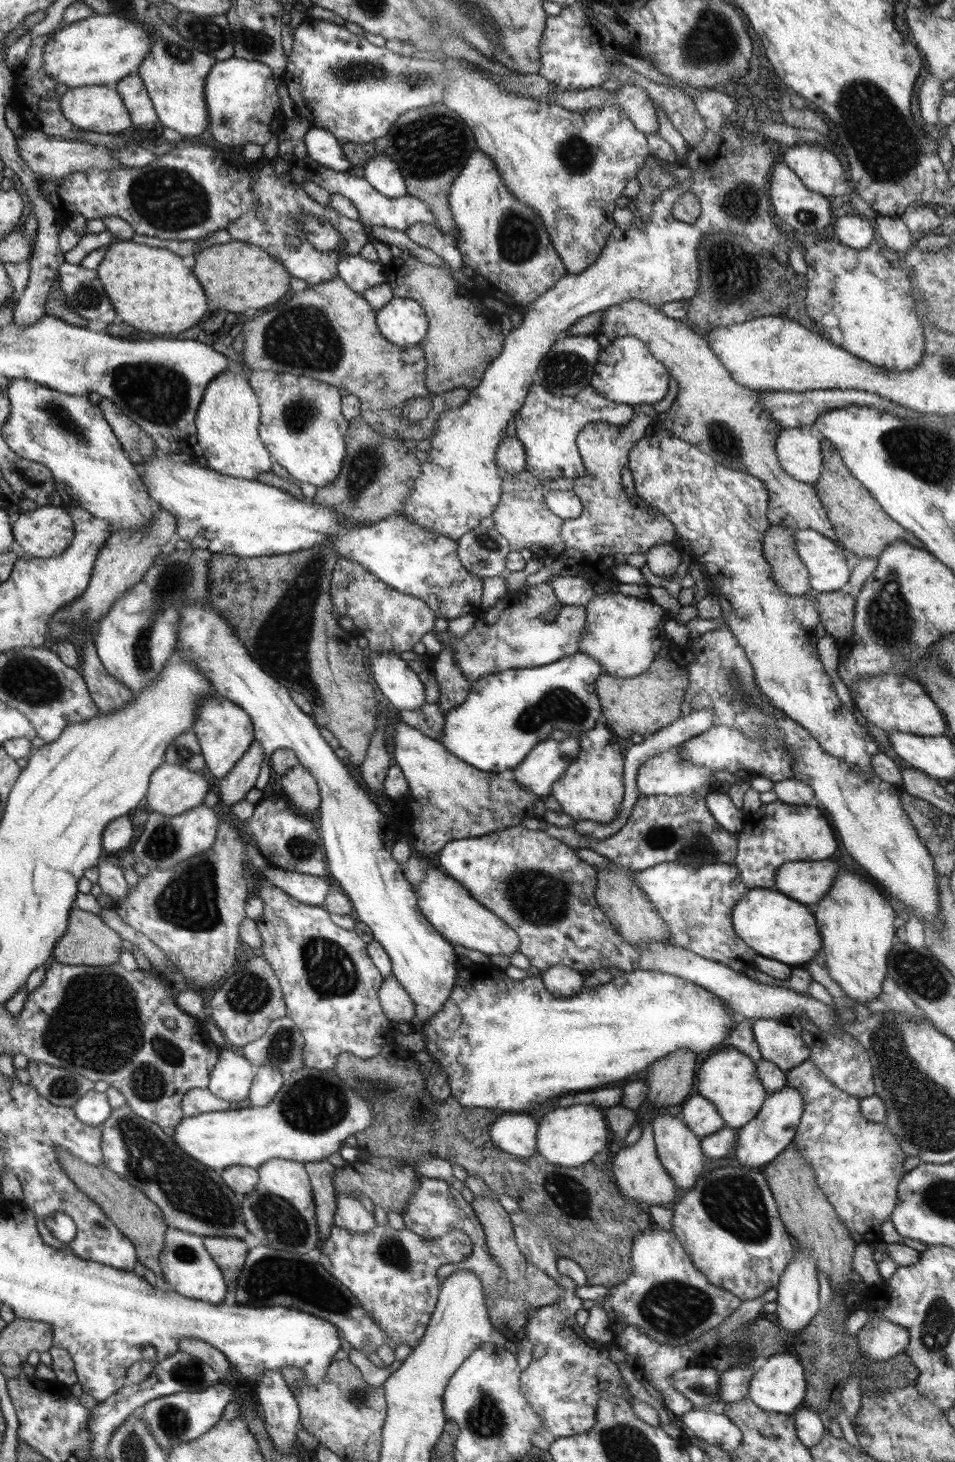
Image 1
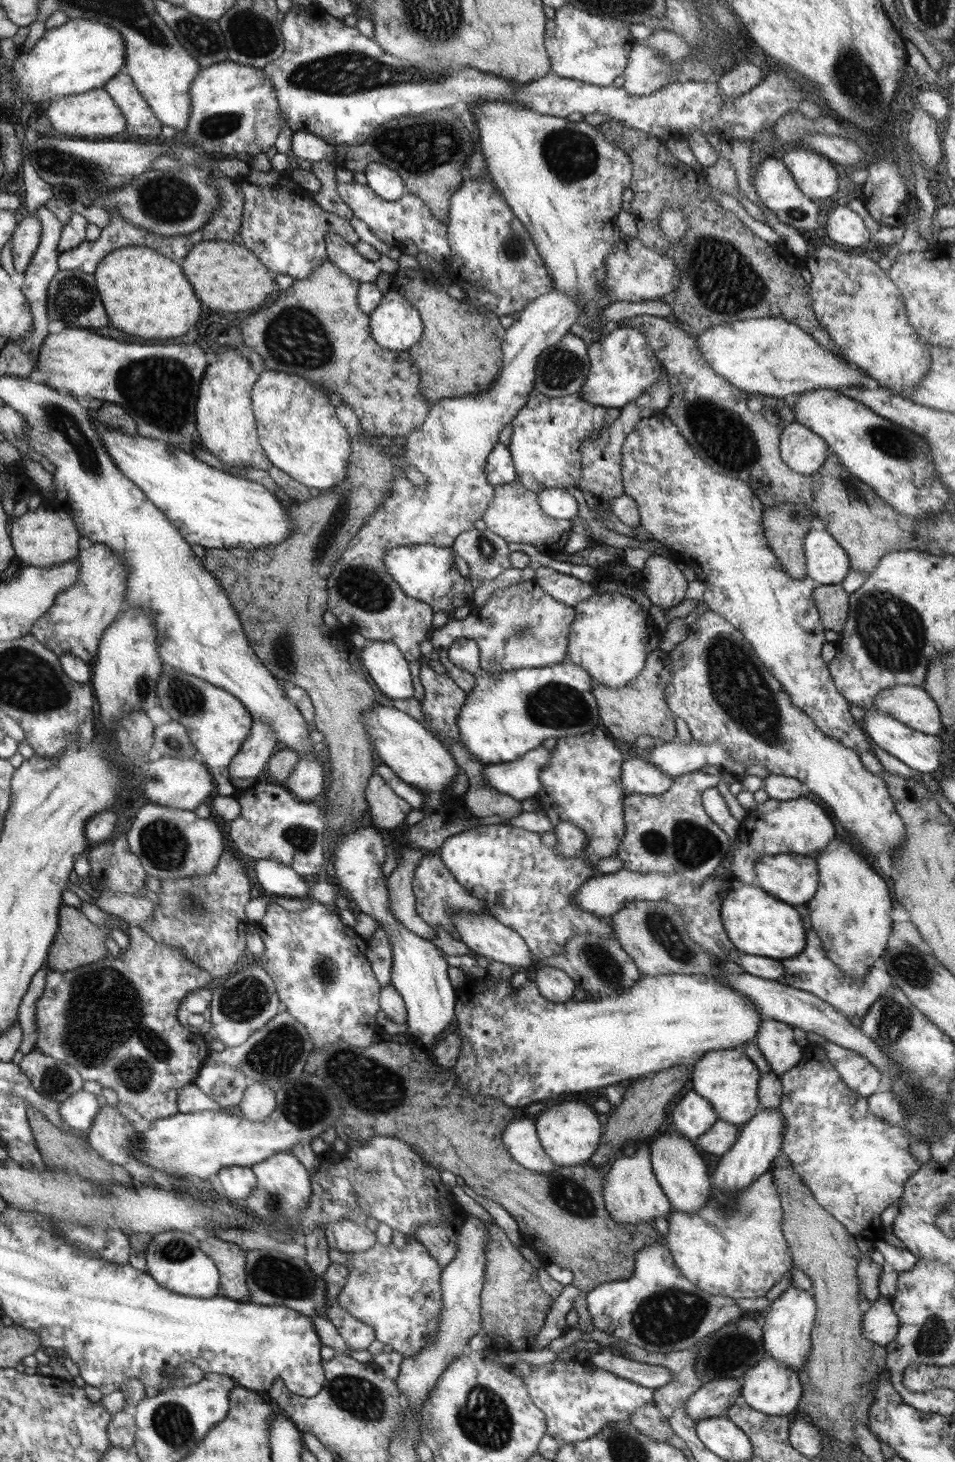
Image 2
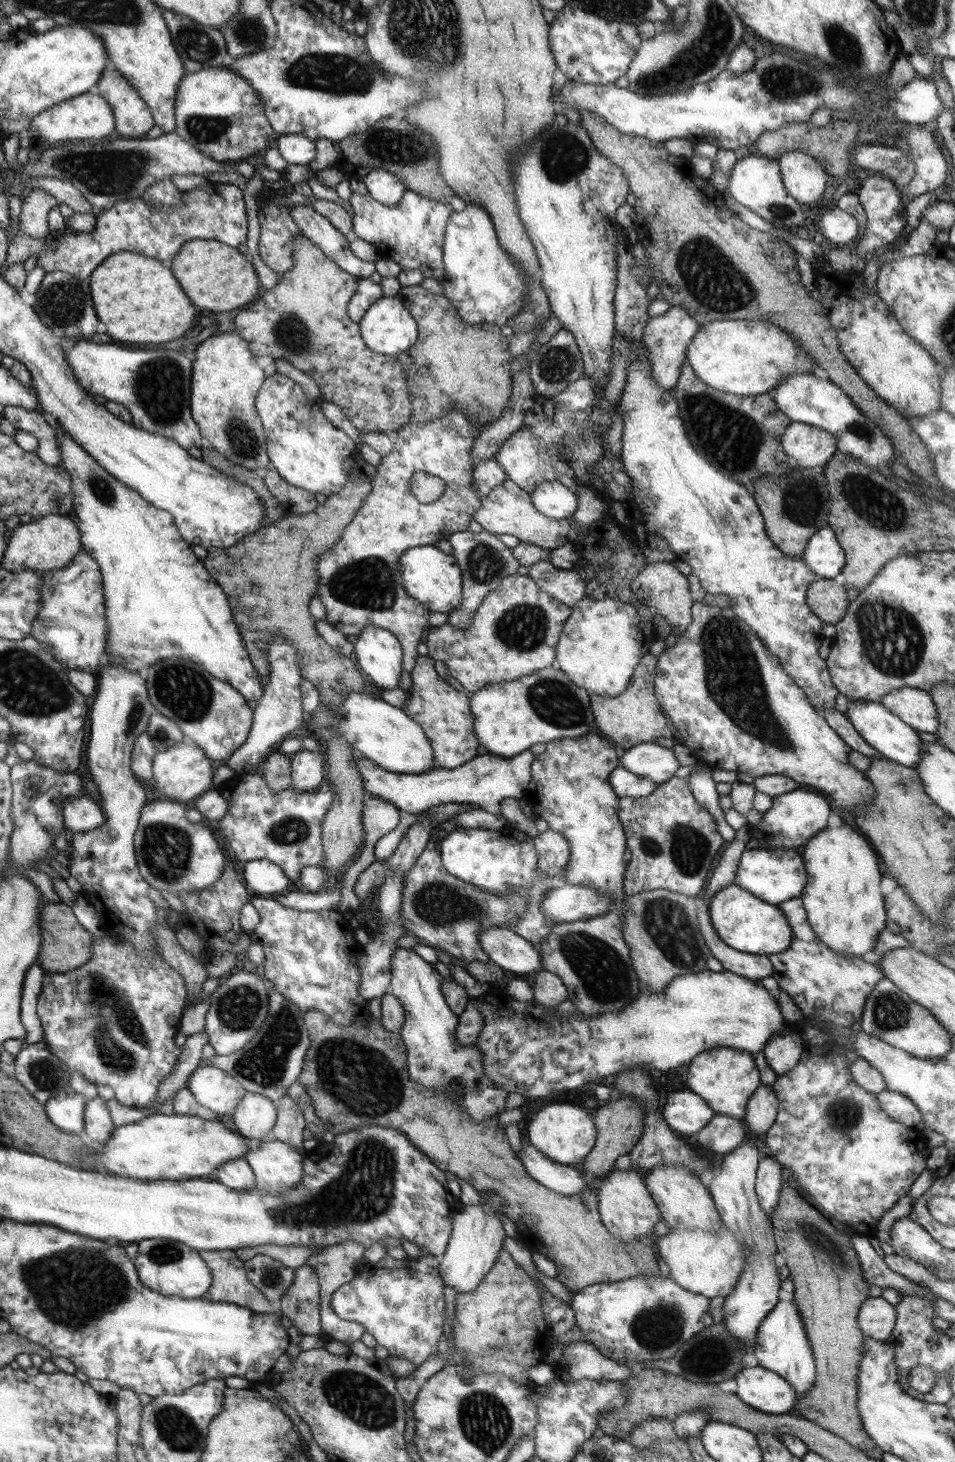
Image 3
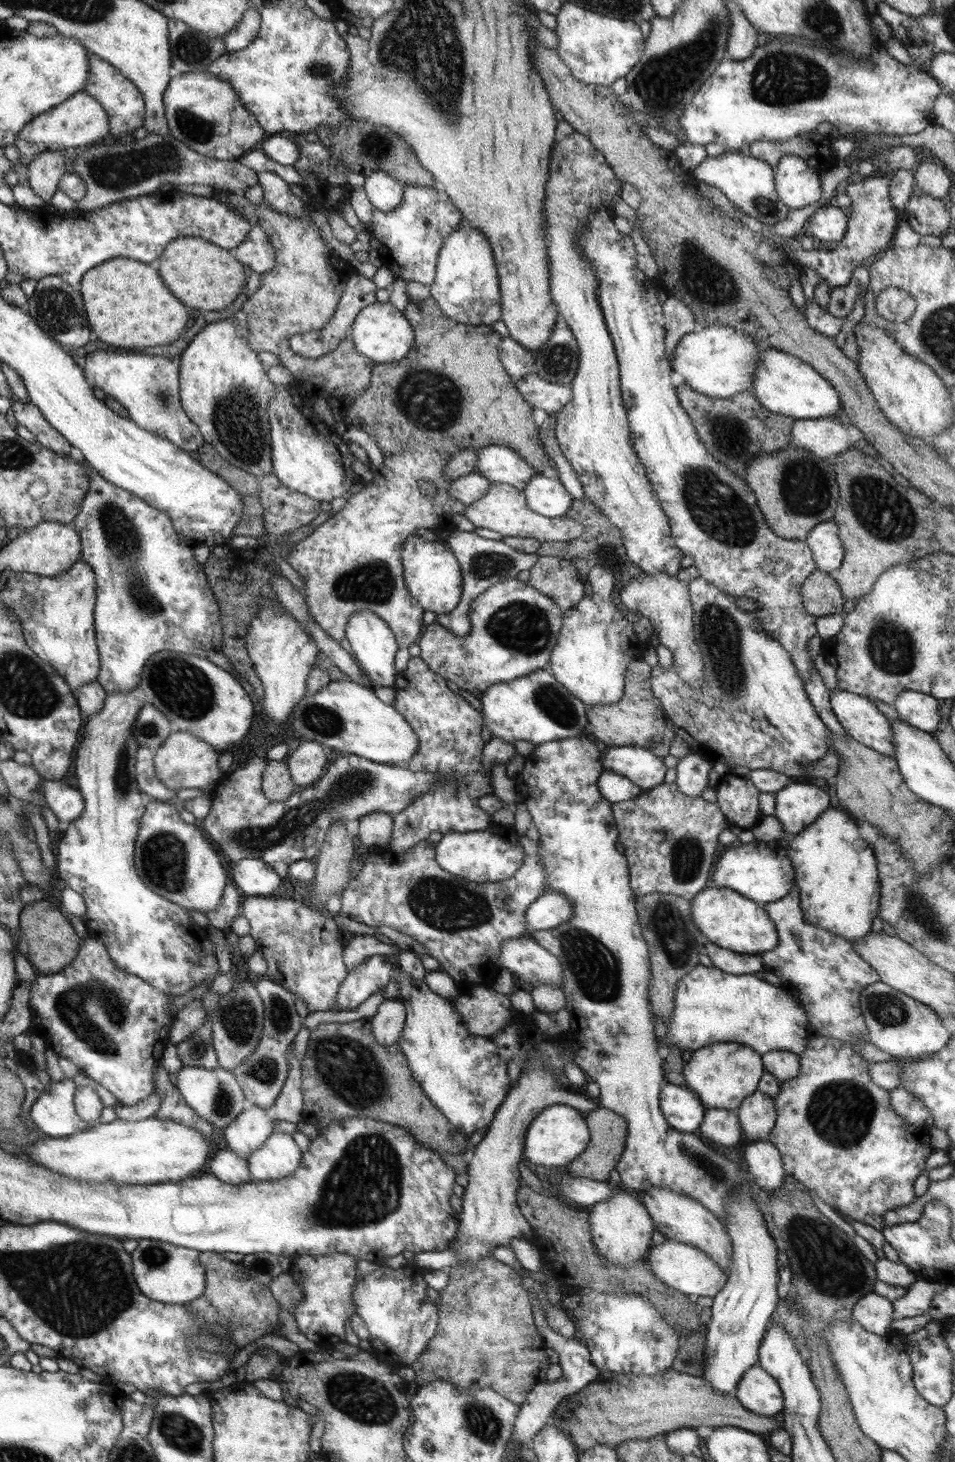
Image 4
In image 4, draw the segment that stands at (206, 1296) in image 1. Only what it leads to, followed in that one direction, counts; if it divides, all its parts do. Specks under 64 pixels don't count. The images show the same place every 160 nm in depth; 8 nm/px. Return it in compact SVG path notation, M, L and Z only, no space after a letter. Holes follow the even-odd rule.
M140 1239L133 1257L133 1277L138 1288L147 1297L165 1304L192 1304L205 1292L205 1265L198 1262L199 1250L162 1242L161 1240Z

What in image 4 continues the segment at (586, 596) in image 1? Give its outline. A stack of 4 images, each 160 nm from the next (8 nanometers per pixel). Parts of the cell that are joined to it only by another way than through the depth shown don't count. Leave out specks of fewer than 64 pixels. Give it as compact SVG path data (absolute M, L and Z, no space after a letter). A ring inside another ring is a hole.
M539 556L530 570L528 582L532 588L552 598L564 612L585 597L586 588L574 564L554 556Z

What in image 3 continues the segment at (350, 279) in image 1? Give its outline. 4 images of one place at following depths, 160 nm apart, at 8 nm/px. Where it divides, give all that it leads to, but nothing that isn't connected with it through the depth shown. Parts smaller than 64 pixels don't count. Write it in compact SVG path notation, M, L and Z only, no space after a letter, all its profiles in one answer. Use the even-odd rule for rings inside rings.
M294 204L290 206L288 213L297 221L301 234L309 237L346 272L353 273L360 280L376 271L375 262L360 260L351 251L345 235L328 218L319 214L315 207Z

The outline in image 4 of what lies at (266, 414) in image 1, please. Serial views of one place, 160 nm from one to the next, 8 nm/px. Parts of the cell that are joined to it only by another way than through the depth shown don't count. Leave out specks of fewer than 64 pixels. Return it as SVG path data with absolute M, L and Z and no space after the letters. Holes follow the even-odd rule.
M277 386L277 390L270 401L270 436L272 437L272 461L273 473L284 486L294 492L300 492L317 500L319 503L323 500L332 501L334 498L340 498L348 492L348 488L354 482L354 472L352 472L352 463L356 460L352 456L352 451L348 447L348 441L339 434L330 434L330 438L322 436L304 416L302 412L292 404L292 396L286 390L286 386Z

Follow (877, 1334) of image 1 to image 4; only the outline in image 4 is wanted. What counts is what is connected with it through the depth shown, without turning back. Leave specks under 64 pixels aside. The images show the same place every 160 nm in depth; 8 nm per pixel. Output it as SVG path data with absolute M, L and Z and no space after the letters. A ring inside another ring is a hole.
M875 1292L863 1297L854 1306L852 1318L856 1319L866 1330L886 1335L894 1319L893 1303Z

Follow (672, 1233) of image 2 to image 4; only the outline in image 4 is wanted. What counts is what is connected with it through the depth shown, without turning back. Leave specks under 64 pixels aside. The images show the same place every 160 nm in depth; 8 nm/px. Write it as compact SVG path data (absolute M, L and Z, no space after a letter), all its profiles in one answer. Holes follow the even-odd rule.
M754 1141L744 1148L744 1160L748 1173L754 1178L756 1190L764 1196L778 1188L786 1170L780 1156L780 1151L770 1141ZM666 1240L662 1244L652 1245L646 1254L646 1261L660 1282L691 1298L714 1298L727 1281L728 1270L723 1270L705 1252L677 1240Z

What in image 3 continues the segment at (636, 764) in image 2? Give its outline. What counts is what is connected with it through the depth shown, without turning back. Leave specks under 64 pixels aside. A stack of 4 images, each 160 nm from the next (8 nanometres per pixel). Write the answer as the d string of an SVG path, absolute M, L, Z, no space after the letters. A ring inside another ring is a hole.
M619 764L609 776L609 783L614 792L621 799L622 797L642 798L652 794L658 784L647 779L645 776L638 776L626 770Z

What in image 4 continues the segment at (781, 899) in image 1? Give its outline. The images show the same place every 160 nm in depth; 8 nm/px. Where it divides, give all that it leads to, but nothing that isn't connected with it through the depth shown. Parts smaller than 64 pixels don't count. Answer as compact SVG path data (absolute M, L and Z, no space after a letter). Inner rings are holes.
M708 887L691 900L691 915L698 930L708 942L738 954L761 955L778 944L775 924L760 903L726 888Z

